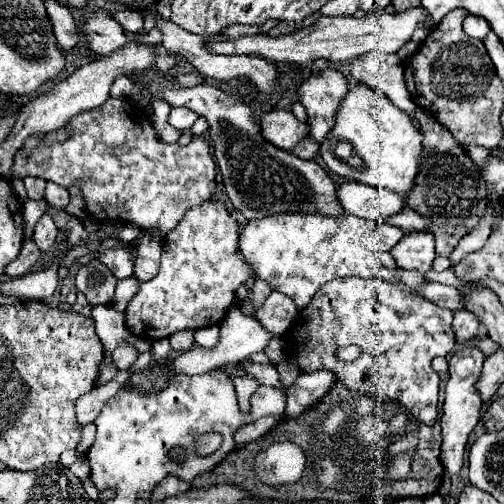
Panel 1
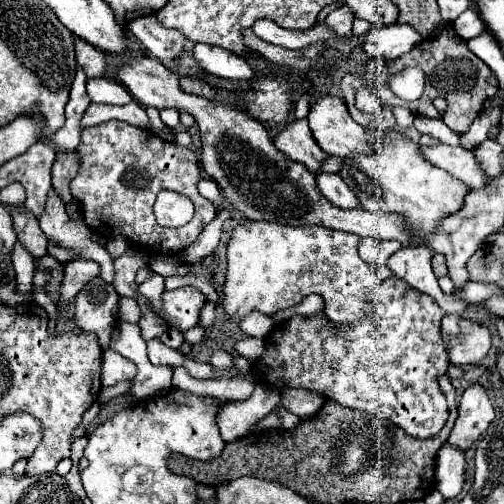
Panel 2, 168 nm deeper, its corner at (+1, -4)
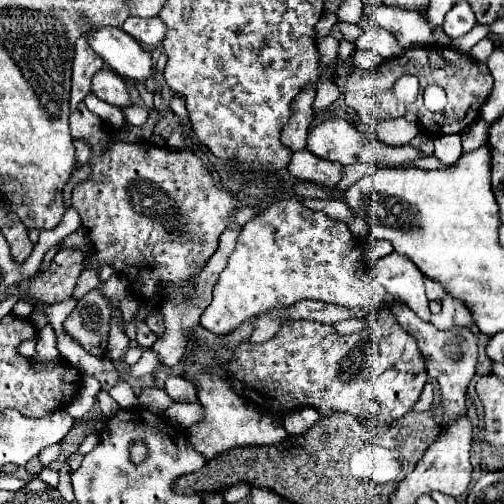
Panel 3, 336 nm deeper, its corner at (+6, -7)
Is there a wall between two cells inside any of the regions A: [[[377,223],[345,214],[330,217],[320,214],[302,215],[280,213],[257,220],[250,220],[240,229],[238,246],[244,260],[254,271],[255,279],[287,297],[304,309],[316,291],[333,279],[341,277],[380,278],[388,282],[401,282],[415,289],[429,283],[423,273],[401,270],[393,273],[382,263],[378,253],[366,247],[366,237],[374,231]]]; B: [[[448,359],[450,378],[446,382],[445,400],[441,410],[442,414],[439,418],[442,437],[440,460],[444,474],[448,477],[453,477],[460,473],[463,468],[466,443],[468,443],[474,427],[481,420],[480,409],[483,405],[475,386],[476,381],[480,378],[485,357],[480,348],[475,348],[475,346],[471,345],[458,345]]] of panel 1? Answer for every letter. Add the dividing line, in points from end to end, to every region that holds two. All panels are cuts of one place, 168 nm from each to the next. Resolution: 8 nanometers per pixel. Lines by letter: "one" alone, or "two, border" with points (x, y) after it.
A: one
B: one

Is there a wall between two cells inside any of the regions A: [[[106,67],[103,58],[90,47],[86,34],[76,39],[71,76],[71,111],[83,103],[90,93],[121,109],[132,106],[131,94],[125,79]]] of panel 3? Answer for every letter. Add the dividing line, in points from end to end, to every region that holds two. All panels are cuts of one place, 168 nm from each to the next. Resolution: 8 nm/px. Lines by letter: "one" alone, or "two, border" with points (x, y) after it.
A: two, border (105, 68), (93, 77), (91, 83), (92, 92)

